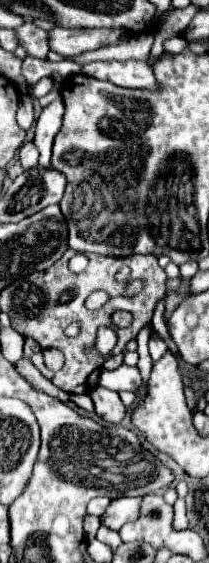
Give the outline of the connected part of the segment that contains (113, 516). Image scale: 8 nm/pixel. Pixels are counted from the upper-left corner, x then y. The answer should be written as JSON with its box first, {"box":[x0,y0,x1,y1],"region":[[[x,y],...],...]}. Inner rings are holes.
{"box":[100,497,140,531],"region":[[[120,497],[114,499],[106,513],[104,519],[100,519],[100,523],[112,531],[120,531],[120,527],[128,521],[134,521],[138,517],[138,507],[140,507],[140,499],[136,497]]]}

